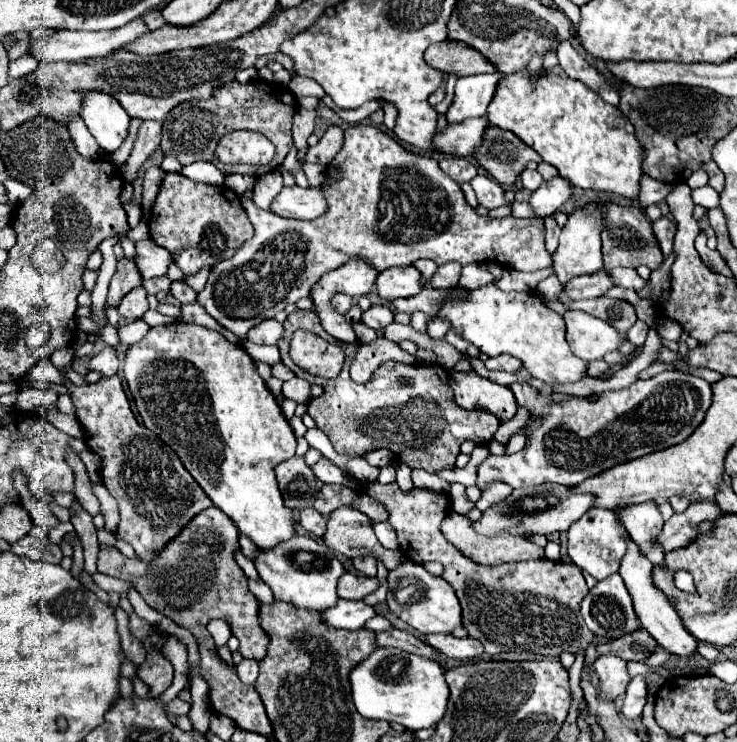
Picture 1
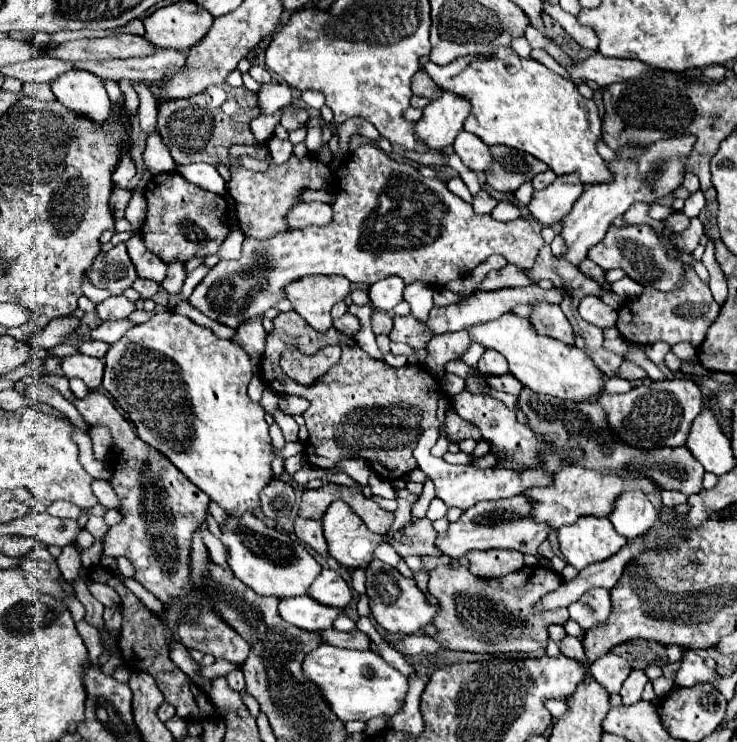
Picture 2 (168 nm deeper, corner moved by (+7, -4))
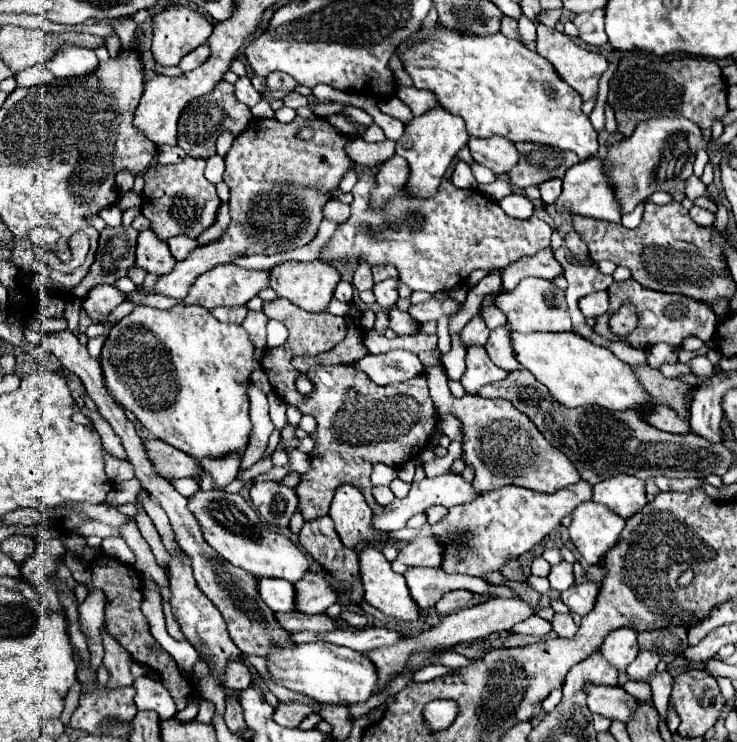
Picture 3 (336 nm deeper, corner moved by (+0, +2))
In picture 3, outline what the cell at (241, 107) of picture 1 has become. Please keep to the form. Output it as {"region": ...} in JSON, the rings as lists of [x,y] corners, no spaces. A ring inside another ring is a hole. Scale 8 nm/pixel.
{"region":[[[221,81],[219,85],[215,85],[211,93],[197,97],[183,109],[181,119],[179,119],[179,147],[189,157],[209,159],[215,153],[215,141],[223,131],[229,131],[237,137],[239,133],[243,133],[243,129],[247,129],[251,119],[253,119],[251,109],[243,105],[241,101],[237,101],[235,97],[235,85]]]}

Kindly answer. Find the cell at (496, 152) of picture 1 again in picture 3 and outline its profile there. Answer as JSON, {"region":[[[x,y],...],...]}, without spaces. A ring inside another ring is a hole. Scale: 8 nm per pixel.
{"region":[[[523,143],[515,147],[519,149],[519,161],[507,177],[509,183],[519,189],[539,185],[551,177],[563,177],[571,165],[579,163],[575,153],[563,153],[545,145]]]}

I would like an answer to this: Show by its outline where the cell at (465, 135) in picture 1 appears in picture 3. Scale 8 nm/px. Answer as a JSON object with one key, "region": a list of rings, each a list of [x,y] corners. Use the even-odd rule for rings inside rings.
{"region":[[[469,137],[467,147],[471,149],[471,157],[477,163],[489,167],[497,175],[507,173],[519,161],[515,145],[505,137],[491,137],[491,139]]]}

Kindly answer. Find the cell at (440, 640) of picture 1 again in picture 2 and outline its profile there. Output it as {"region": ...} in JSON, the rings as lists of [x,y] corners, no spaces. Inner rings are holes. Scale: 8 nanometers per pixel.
{"region":[[[406,635],[406,637],[400,637],[400,639],[388,641],[388,645],[392,649],[396,649],[398,653],[402,653],[402,655],[436,653],[436,651],[442,649],[432,637],[426,637],[426,635]]]}

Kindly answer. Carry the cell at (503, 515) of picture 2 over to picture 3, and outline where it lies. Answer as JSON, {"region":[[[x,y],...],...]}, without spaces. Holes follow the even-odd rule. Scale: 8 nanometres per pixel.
{"region":[[[421,529],[421,533],[415,537],[415,541],[407,543],[391,565],[393,565],[395,573],[403,573],[409,565],[441,567],[443,553],[445,553],[443,541],[439,541],[439,537],[435,537],[435,533]]]}

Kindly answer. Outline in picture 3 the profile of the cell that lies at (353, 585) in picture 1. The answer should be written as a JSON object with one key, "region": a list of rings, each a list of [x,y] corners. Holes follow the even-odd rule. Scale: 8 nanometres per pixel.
{"region":[[[307,573],[303,579],[295,583],[297,593],[297,611],[299,613],[325,613],[327,607],[337,603],[339,591],[327,583],[321,573]]]}

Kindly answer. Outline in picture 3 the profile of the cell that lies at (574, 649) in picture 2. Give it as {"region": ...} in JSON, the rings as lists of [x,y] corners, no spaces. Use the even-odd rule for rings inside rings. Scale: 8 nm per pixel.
{"region":[[[555,613],[551,625],[553,625],[553,631],[557,633],[557,637],[561,637],[561,639],[575,637],[575,633],[577,633],[577,625],[575,625],[571,615],[559,615],[559,613]]]}

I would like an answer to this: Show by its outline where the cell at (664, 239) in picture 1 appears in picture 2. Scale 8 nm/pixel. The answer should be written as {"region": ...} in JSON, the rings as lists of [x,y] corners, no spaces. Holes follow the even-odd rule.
{"region":[[[676,211],[676,213],[672,213],[672,215],[666,219],[666,225],[668,225],[674,233],[682,233],[682,231],[688,227],[688,223],[690,223],[690,219],[688,219],[682,211]]]}

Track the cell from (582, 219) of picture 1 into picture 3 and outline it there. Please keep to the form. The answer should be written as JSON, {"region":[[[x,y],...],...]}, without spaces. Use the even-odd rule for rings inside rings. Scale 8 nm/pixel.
{"region":[[[659,117],[637,125],[631,137],[613,143],[603,159],[605,177],[615,189],[619,213],[631,213],[639,203],[649,199],[655,191],[671,191],[677,183],[693,175],[695,153],[707,145],[701,129],[683,117]]]}

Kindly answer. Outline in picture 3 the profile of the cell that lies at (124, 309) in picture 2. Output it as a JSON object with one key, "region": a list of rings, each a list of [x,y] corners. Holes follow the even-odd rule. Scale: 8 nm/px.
{"region":[[[97,285],[91,289],[91,293],[83,301],[83,309],[87,315],[97,323],[97,321],[107,321],[111,311],[125,301],[125,295],[113,287],[113,285]]]}

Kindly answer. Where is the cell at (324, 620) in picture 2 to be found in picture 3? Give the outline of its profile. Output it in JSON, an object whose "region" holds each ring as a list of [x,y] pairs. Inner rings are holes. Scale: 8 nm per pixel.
{"region":[[[259,579],[263,601],[277,613],[295,613],[295,587],[283,579]]]}

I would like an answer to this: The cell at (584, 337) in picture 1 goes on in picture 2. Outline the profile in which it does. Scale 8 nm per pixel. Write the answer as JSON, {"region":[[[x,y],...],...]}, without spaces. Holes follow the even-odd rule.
{"region":[[[538,301],[532,305],[532,313],[528,319],[536,333],[548,335],[562,343],[574,343],[572,327],[558,305],[552,305],[548,301]]]}

